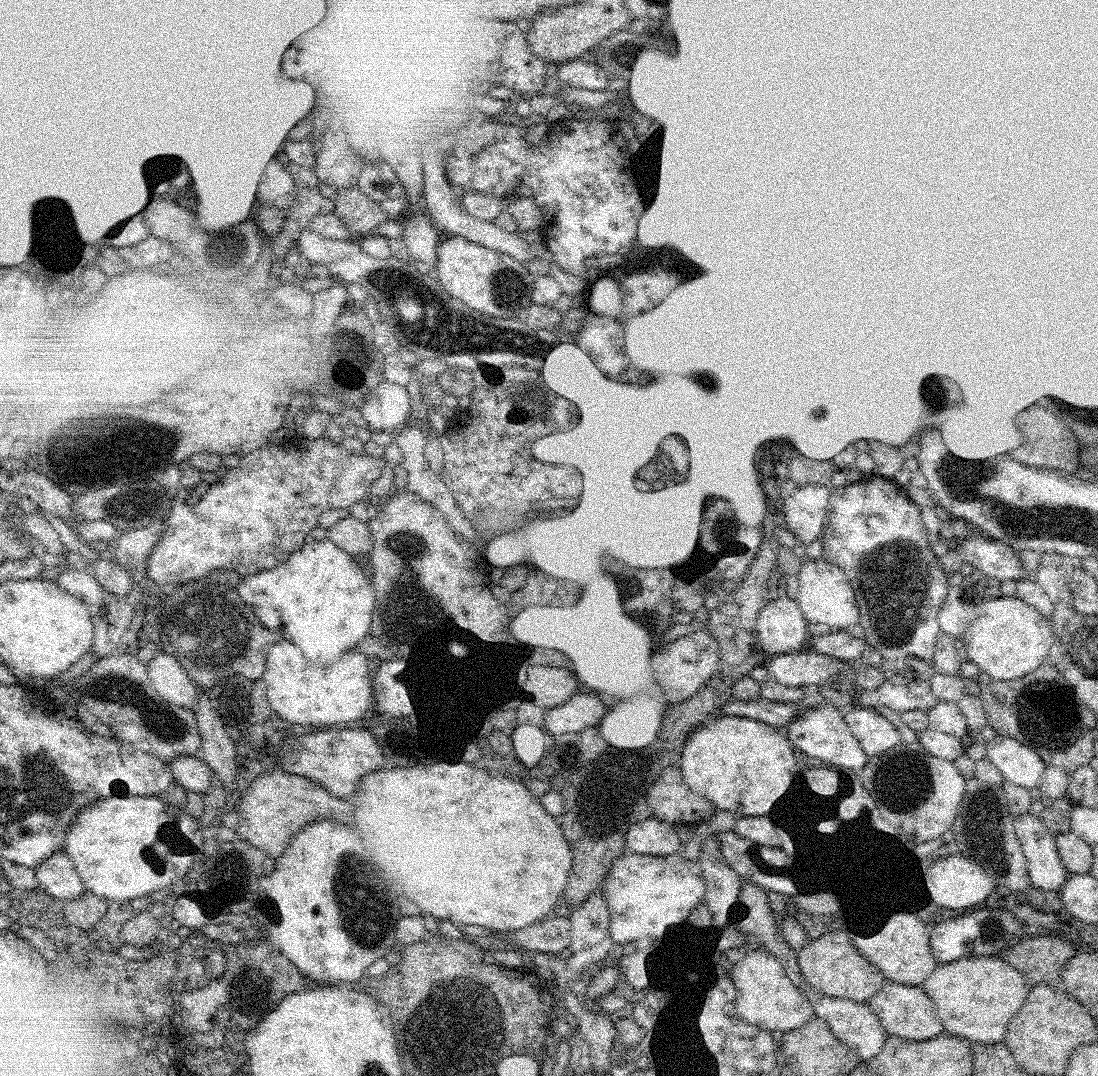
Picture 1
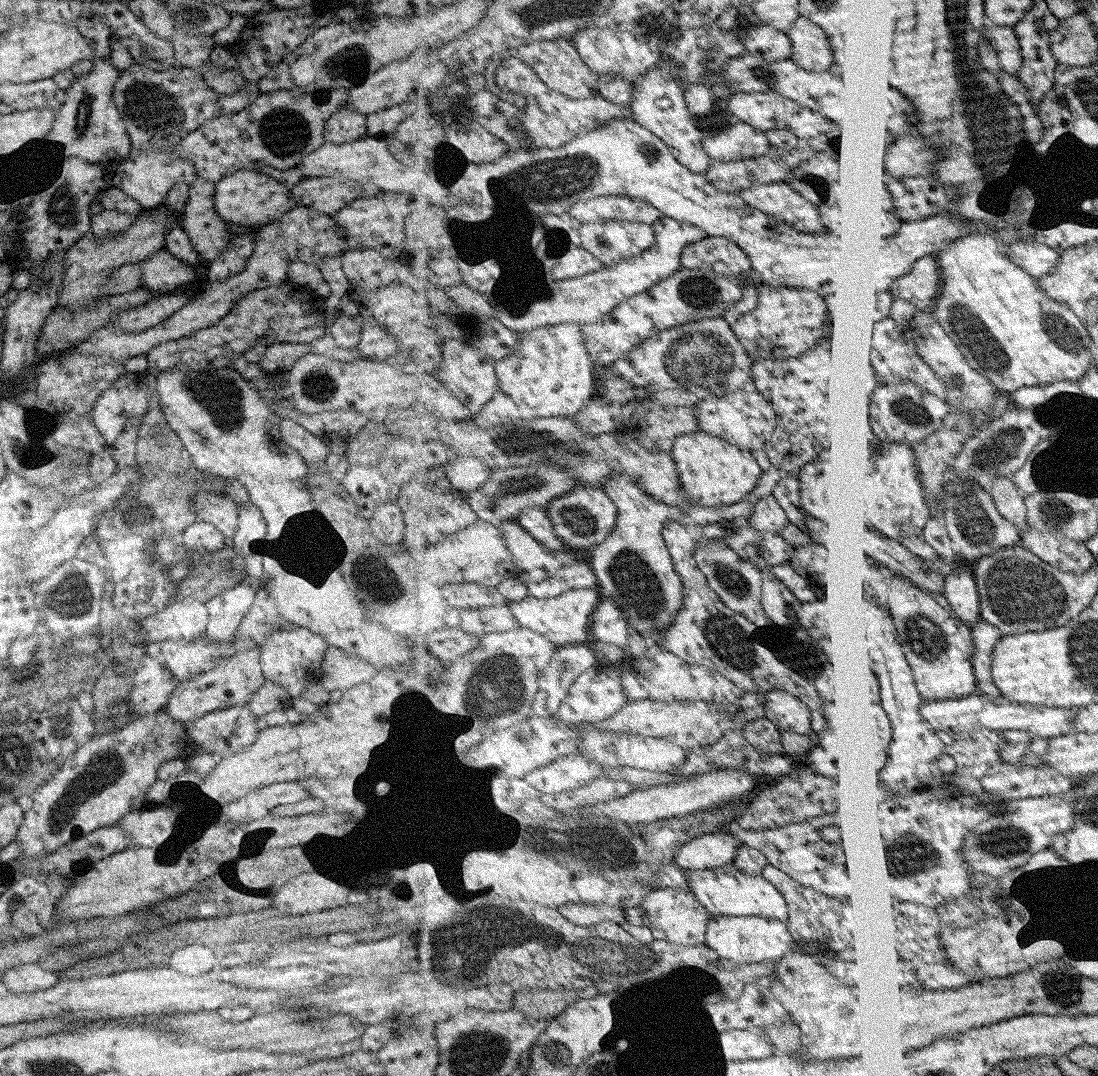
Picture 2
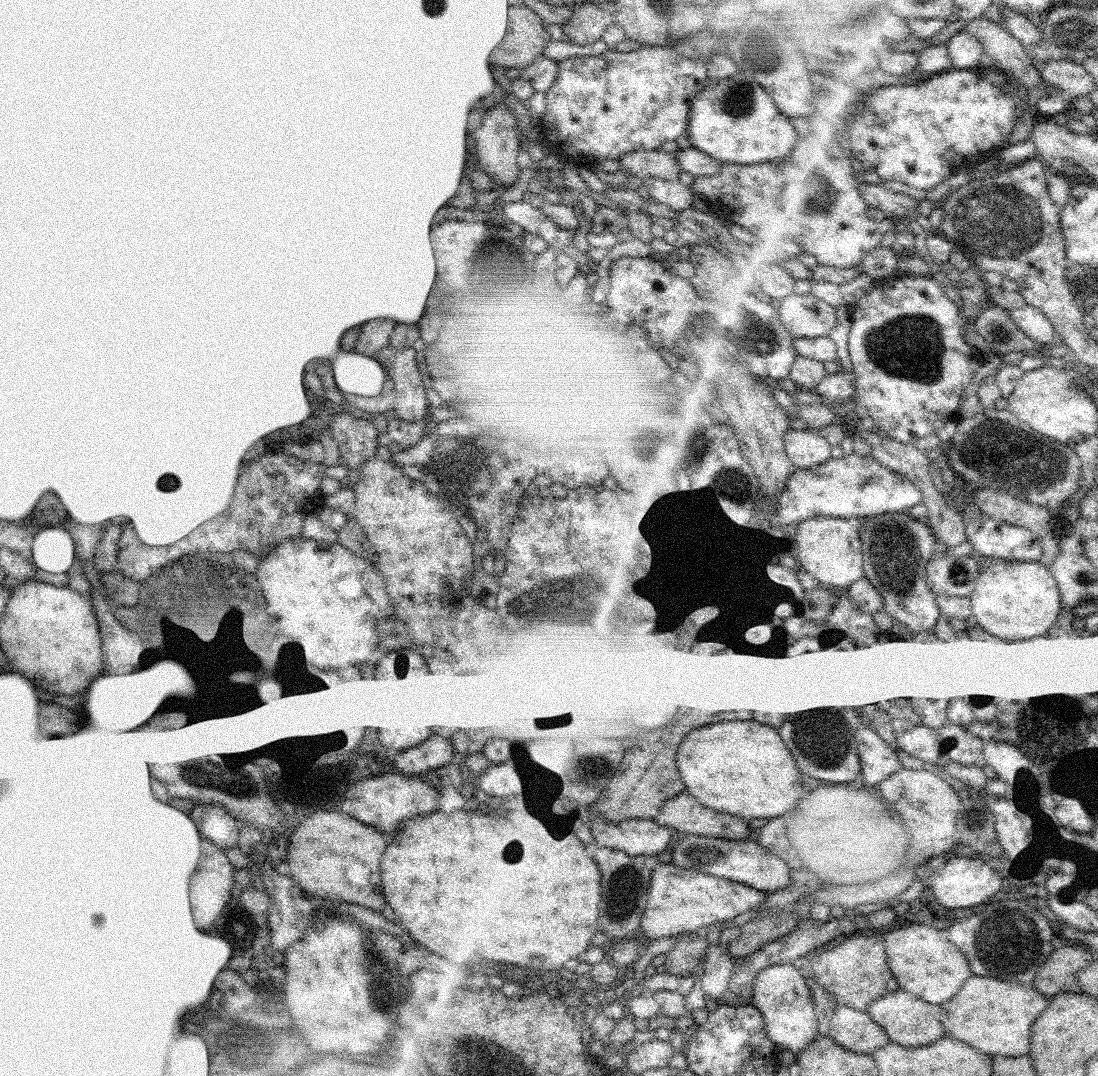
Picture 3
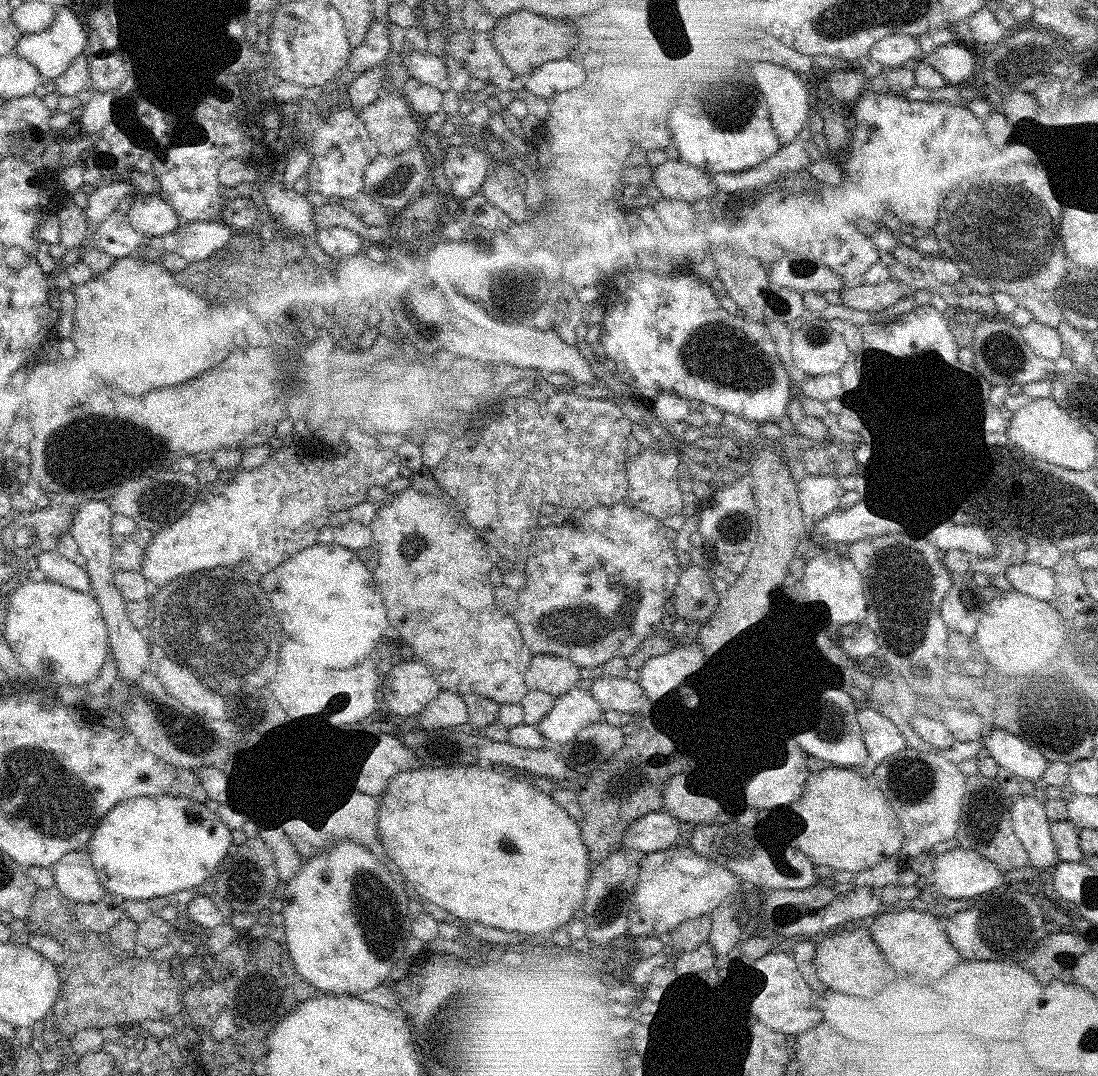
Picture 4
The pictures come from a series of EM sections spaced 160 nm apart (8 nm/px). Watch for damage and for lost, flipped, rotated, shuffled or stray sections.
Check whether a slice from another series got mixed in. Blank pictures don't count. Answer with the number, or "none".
2

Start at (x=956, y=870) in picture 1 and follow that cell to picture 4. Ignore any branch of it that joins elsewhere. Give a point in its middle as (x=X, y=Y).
(x=962, y=873)

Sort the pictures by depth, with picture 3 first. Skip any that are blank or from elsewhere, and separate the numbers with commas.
3, 4, 1

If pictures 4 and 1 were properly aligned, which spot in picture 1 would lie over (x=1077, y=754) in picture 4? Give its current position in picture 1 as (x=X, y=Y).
(x=1069, y=756)

